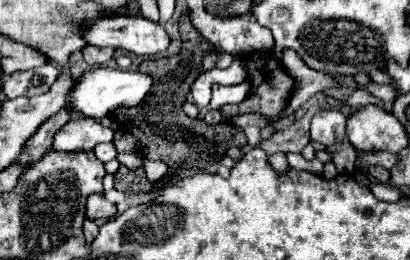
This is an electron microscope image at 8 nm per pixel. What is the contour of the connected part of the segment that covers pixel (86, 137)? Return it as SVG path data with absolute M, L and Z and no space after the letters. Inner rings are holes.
M69 120L53 138L53 148L61 152L93 150L101 142L113 142L113 130L97 120Z

